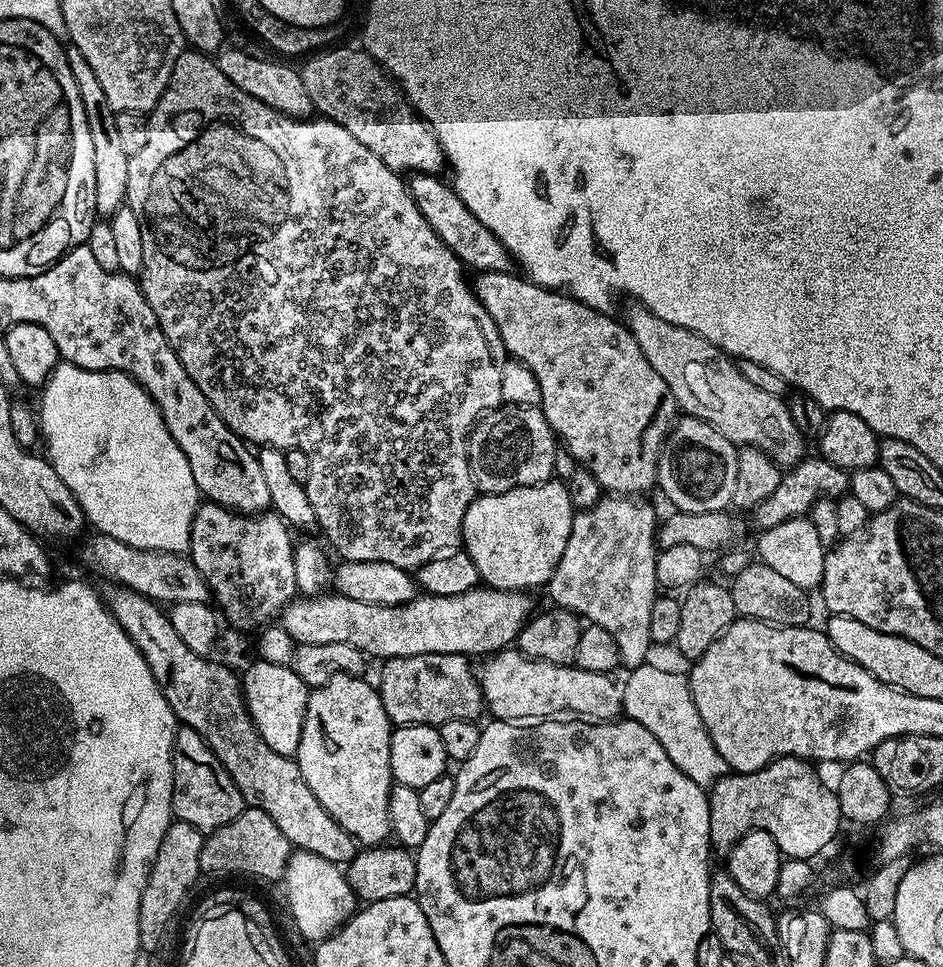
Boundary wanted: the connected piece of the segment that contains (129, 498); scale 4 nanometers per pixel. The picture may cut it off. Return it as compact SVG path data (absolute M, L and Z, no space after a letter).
M61 362L56 365L51 379L43 385L42 392L44 392L44 397L40 400L40 408L38 404L38 423L43 433L42 444L48 447L47 459L54 466L58 478L62 478L62 482L70 486L74 498L78 498L87 523L91 527L93 524L96 527L93 529L97 533L121 540L146 552L187 553L192 542L192 523L196 517L196 510L202 503L202 493L200 487L194 482L194 474L190 474L190 462L186 462L186 454L182 454L178 442L174 442L158 406L153 402L148 391L127 372L91 372L73 364Z

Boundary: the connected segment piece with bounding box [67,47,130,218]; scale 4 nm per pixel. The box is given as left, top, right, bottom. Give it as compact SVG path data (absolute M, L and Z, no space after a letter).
M77 48L67 49L68 61L78 82L78 92L82 94L82 102L86 110L86 122L90 126L90 138L94 138L94 180L96 182L96 210L101 217L111 218L119 208L125 207L128 199L128 183L130 182L130 162L126 154L126 146L122 146L122 134L118 134L116 112L106 102L106 94L98 82L94 70L90 70L90 62L82 58Z

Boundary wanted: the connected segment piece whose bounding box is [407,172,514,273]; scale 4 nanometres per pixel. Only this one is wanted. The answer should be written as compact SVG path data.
M417 172L407 181L408 189L412 192L414 202L418 210L422 210L422 216L446 246L458 257L460 263L469 269L476 268L477 273L482 272L512 272L514 261L506 246L498 242L498 238L474 214L470 212L458 198L455 188L451 183L440 181L441 177L429 172Z

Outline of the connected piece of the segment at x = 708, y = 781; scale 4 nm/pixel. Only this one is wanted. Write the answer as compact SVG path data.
M645 662L642 666L631 669L627 673L628 681L623 681L624 694L623 715L627 719L638 722L662 742L662 750L670 754L670 762L686 774L694 782L702 786L711 786L721 776L729 775L728 764L718 754L702 718L698 714L698 706L694 706L694 698L690 694L688 677L682 671L671 672L668 668L659 668L653 662Z

